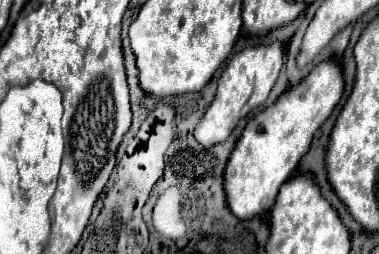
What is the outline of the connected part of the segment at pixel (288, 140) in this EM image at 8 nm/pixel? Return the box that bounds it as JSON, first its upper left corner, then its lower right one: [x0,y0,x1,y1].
[224,59,342,219]

